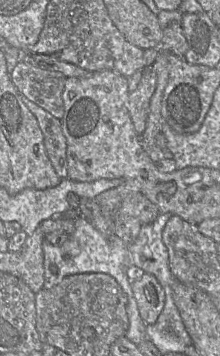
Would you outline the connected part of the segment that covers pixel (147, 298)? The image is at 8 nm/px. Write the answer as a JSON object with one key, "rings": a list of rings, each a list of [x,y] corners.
{"rings":[[[144,273],[132,281],[132,292],[144,323],[154,324],[165,304],[165,293],[158,279],[151,273]]]}

